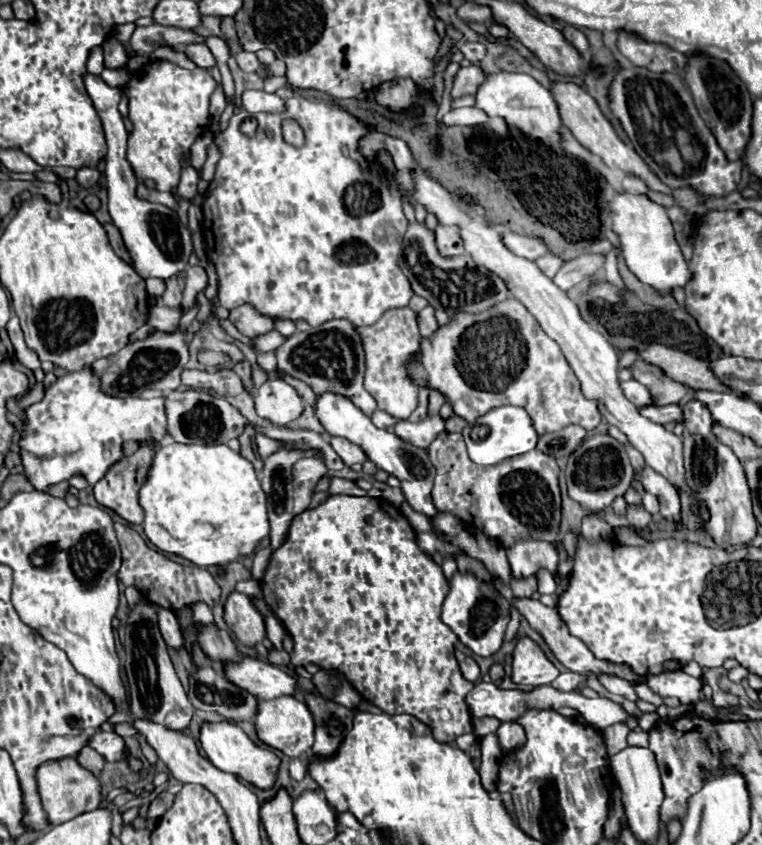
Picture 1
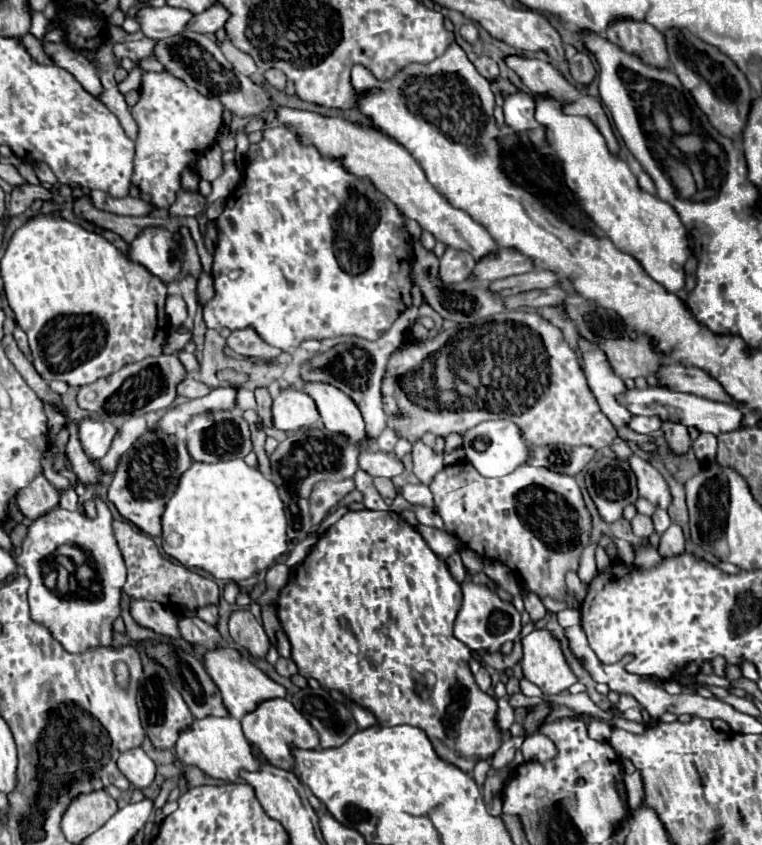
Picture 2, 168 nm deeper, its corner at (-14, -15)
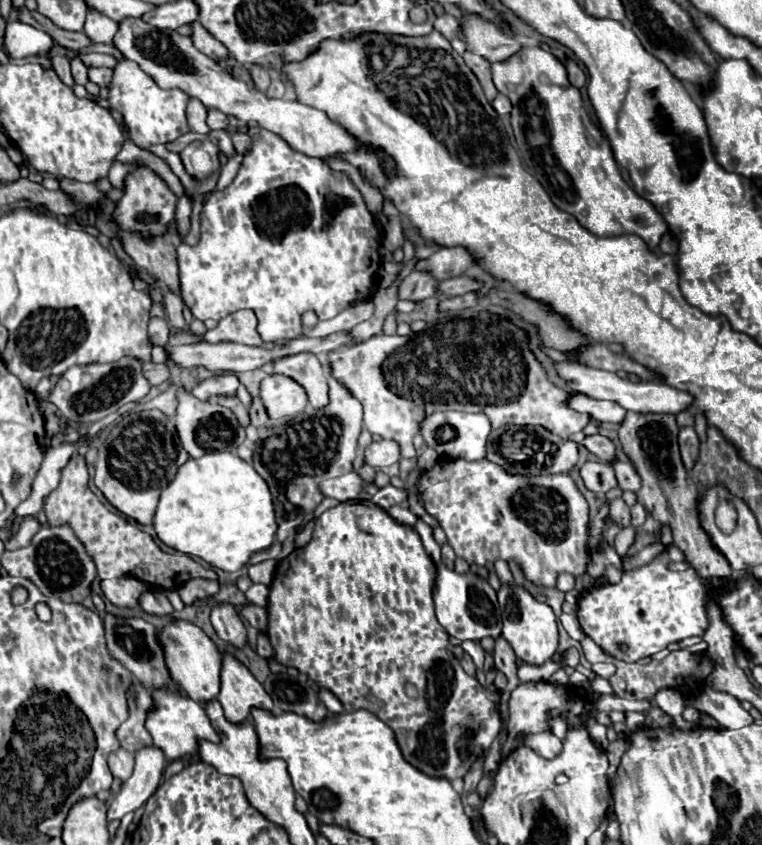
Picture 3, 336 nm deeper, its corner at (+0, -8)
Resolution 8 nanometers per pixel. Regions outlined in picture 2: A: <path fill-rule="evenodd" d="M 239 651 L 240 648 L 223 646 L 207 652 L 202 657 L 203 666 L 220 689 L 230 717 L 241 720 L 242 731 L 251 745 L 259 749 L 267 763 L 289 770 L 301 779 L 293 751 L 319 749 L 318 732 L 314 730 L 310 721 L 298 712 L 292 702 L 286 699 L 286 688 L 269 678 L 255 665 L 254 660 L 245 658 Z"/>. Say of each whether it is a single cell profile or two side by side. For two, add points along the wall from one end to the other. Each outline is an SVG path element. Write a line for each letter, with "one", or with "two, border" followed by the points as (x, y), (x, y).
A: two, border (285, 699), (283, 697), (267, 699), (255, 710), (240, 719)

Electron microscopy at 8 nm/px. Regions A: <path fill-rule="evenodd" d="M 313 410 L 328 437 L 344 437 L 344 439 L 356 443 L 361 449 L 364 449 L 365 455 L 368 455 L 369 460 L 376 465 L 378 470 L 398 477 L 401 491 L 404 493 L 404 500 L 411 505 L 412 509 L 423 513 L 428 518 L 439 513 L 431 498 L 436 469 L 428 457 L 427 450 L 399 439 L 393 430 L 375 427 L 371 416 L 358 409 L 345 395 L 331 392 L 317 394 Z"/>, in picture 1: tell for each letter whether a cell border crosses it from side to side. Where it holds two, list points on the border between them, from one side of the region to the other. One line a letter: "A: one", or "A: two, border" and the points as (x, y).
A: one

